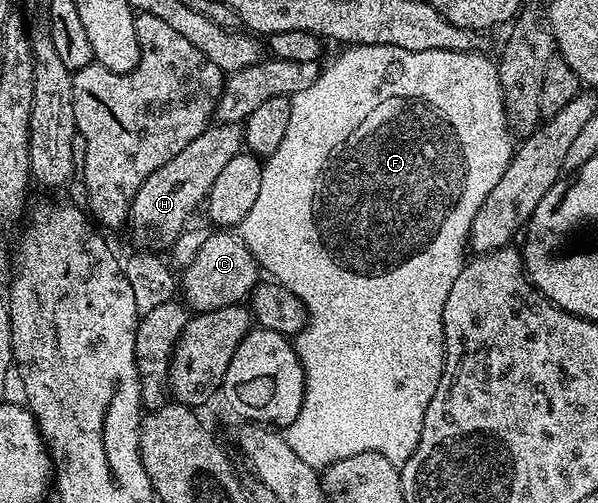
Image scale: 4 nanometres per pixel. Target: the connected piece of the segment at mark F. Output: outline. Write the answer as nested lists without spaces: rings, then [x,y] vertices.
[[[355,44],[341,51],[345,52],[339,53],[326,68],[324,65],[318,71],[317,81],[311,86],[307,86],[307,90],[298,92],[296,96],[292,97],[291,122],[287,122],[287,134],[283,134],[283,142],[279,142],[279,150],[275,150],[275,154],[269,156],[264,161],[263,183],[259,185],[259,198],[255,198],[255,203],[251,206],[247,218],[243,218],[243,222],[239,225],[241,241],[245,243],[247,250],[251,250],[251,254],[256,258],[258,265],[264,271],[266,268],[273,275],[270,277],[276,283],[287,286],[287,290],[291,290],[291,294],[299,297],[305,303],[305,309],[309,311],[308,324],[306,324],[302,332],[297,333],[295,339],[292,341],[293,349],[297,352],[297,357],[303,366],[303,374],[305,375],[303,406],[295,418],[295,422],[291,422],[284,429],[283,435],[287,446],[291,446],[291,450],[295,450],[295,454],[299,454],[299,458],[303,458],[303,462],[307,462],[307,466],[318,470],[328,468],[336,460],[351,458],[351,454],[363,454],[364,452],[378,452],[379,454],[383,454],[383,458],[387,458],[392,464],[400,466],[407,462],[407,458],[411,458],[415,446],[419,446],[419,434],[423,426],[423,414],[427,414],[427,406],[439,386],[441,375],[445,369],[443,306],[447,302],[447,294],[451,294],[451,282],[455,282],[455,278],[459,278],[459,274],[467,263],[465,252],[467,253],[471,222],[475,222],[475,216],[479,214],[479,208],[483,206],[483,200],[487,198],[487,194],[491,194],[491,190],[495,190],[495,182],[499,182],[499,178],[503,178],[503,170],[507,170],[509,159],[512,158],[515,151],[515,140],[509,131],[509,123],[505,117],[505,95],[499,82],[497,65],[492,59],[489,61],[487,57],[479,56],[481,54],[475,50],[471,52],[452,52],[451,50],[412,52],[411,50],[401,50],[399,46],[391,46],[390,44],[371,44],[368,45],[368,48],[363,44]]]

